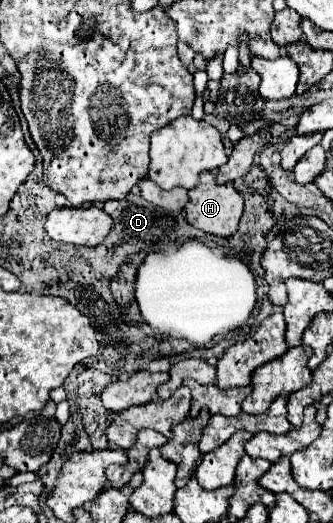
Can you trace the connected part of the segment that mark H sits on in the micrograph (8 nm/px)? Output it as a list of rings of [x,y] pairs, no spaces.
[[[201,173],[199,185],[189,191],[189,203],[185,205],[185,215],[193,227],[205,233],[219,235],[219,237],[231,237],[237,231],[239,219],[243,215],[243,197],[237,193],[233,183],[217,185],[213,173]]]

